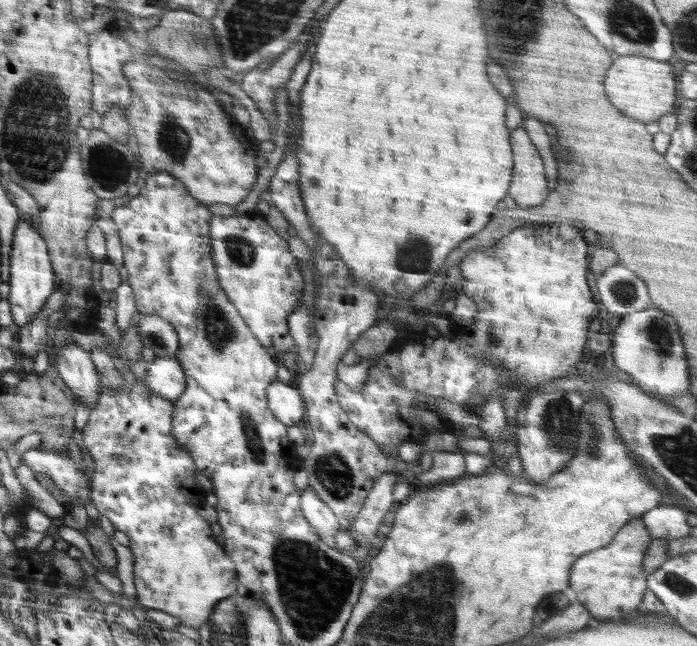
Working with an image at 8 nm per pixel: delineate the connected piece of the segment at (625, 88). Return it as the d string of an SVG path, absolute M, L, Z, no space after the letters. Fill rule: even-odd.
M622 55L608 70L604 88L610 96L610 102L630 118L642 122L654 121L654 118L674 112L674 102L678 93L675 61L658 61L642 55Z

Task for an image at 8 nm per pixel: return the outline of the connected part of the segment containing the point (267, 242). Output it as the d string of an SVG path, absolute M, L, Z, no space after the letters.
M254 214L241 217L214 215L210 219L208 236L210 236L214 268L216 268L222 290L236 307L252 334L260 341L260 345L273 358L278 359L281 353L296 346L294 339L289 334L288 316L298 308L304 296L304 276L298 269L298 259L288 249L288 241L282 239L268 225L264 216Z

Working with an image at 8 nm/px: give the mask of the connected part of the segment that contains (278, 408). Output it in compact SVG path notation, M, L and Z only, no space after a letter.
M274 380L265 392L268 409L279 422L286 427L305 422L305 404L295 383L283 384Z

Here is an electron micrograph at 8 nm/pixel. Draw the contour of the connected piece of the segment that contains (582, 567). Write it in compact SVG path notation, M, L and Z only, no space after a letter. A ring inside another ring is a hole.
M641 518L628 521L606 546L587 552L574 561L570 568L568 590L594 618L620 618L635 612L648 590L646 571L642 567L644 554L652 536Z

